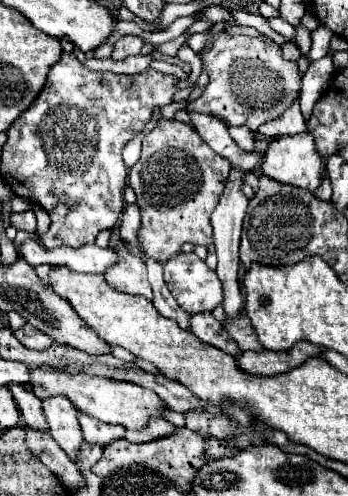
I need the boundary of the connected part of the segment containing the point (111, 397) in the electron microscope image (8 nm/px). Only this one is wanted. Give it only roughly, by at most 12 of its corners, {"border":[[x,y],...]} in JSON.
{"border":[[28,365],[40,401],[142,429],[164,407],[134,383]]}

